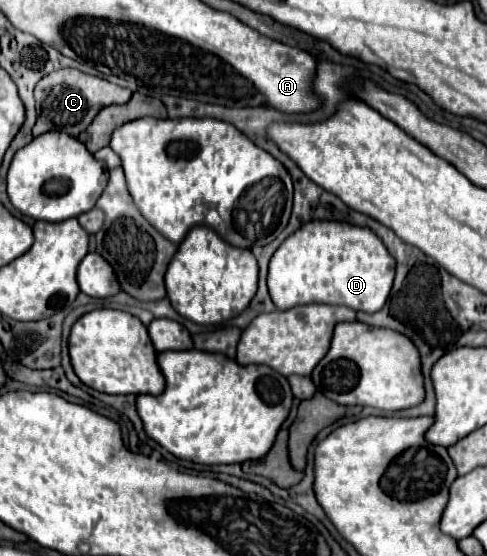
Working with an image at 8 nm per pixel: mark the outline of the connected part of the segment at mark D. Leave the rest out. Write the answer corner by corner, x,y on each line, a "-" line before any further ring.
311,220
277,248
269,262
267,286
279,310
299,304
337,304
377,312
391,292
393,276
395,258
373,230
339,220

